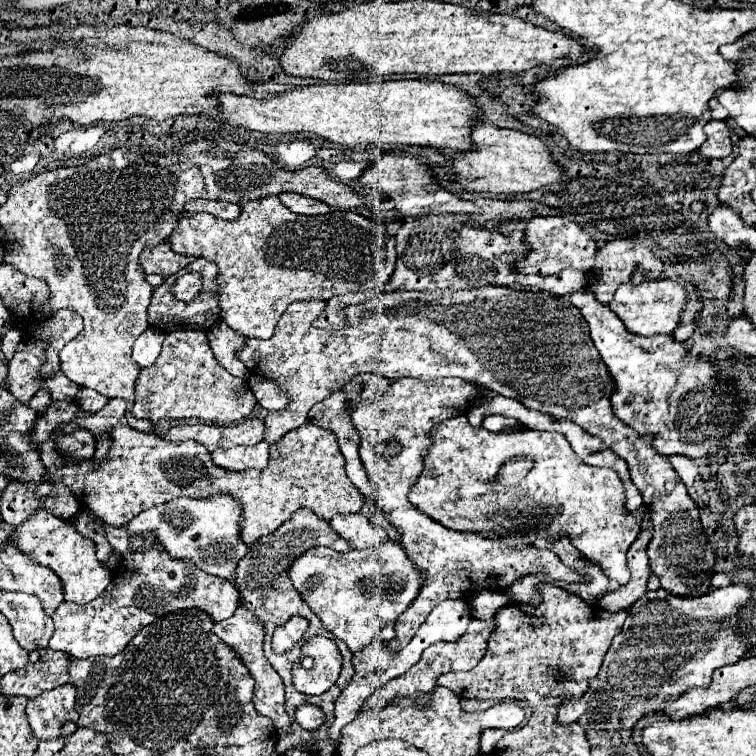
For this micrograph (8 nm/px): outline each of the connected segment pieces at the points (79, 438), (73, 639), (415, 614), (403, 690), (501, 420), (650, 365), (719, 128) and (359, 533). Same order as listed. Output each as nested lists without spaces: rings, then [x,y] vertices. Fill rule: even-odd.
[[[76,430],[74,434],[68,434],[68,436],[62,436],[58,440],[58,452],[62,456],[70,456],[74,460],[88,460],[94,456],[94,450],[96,450],[96,442],[94,442],[94,436],[90,436],[88,430]]]
[[[104,524],[104,528],[108,542],[122,556],[122,572],[112,578],[108,590],[96,600],[84,606],[70,602],[62,602],[58,606],[52,616],[56,624],[56,632],[50,640],[52,650],[68,652],[74,658],[116,656],[144,626],[164,614],[184,608],[198,608],[206,612],[214,622],[222,622],[230,618],[238,608],[240,592],[232,582],[202,572],[196,568],[196,564],[192,564],[192,560],[170,558],[164,548],[156,544],[156,536],[144,544],[144,552],[132,552],[124,526],[112,528]]]
[[[402,378],[392,382],[384,398],[372,404],[364,402],[352,414],[352,422],[362,436],[362,464],[366,468],[370,484],[380,492],[376,506],[398,530],[400,544],[406,556],[412,560],[412,564],[416,564],[418,572],[426,574],[420,596],[416,596],[408,612],[402,612],[402,616],[396,620],[396,636],[388,642],[388,648],[392,652],[400,652],[412,640],[420,624],[424,624],[432,608],[442,600],[470,598],[482,590],[500,592],[530,574],[546,574],[552,580],[562,582],[580,582],[580,572],[576,572],[576,568],[564,566],[560,558],[550,550],[538,550],[534,546],[508,548],[496,538],[452,532],[436,524],[436,520],[432,520],[430,516],[424,516],[424,512],[420,512],[418,508],[412,508],[408,500],[408,488],[416,484],[422,472],[422,458],[430,444],[428,432],[436,424],[452,416],[466,414],[470,400],[476,396],[478,388],[462,378],[436,378],[432,382]]]
[[[472,618],[470,622],[470,628],[468,632],[458,640],[458,642],[438,642],[430,648],[426,648],[422,652],[422,658],[418,660],[418,664],[414,664],[406,674],[390,680],[388,684],[380,686],[368,700],[366,704],[360,708],[362,712],[364,710],[380,710],[380,708],[386,708],[394,698],[412,698],[412,700],[422,700],[422,704],[428,704],[424,700],[430,698],[430,692],[436,688],[436,680],[438,676],[442,674],[448,674],[448,672],[458,671],[470,671],[472,668],[482,660],[484,652],[486,652],[486,642],[490,638],[490,632],[492,632],[492,626],[488,622],[482,622],[482,620],[476,620]]]
[[[486,416],[482,426],[486,430],[492,430],[492,432],[512,432],[512,430],[522,428],[518,420],[512,420],[512,418],[506,418],[506,416]]]
[[[588,288],[572,292],[570,302],[580,308],[582,316],[586,318],[590,326],[590,336],[616,382],[616,392],[612,396],[614,414],[624,424],[632,426],[640,436],[654,436],[654,448],[664,456],[682,454],[700,458],[714,454],[722,446],[722,440],[734,432],[736,416],[740,412],[740,400],[734,396],[734,388],[720,382],[718,378],[720,368],[710,358],[690,356],[688,348],[684,348],[682,342],[674,340],[672,334],[656,334],[644,338],[628,332],[622,320],[608,306],[600,304],[592,296],[592,292],[588,292]]]
[[[710,120],[704,126],[706,142],[700,146],[700,154],[706,158],[726,158],[732,154],[730,128],[724,120]]]
[[[338,514],[330,524],[354,550],[364,550],[388,540],[388,534],[384,530],[376,530],[362,514]]]

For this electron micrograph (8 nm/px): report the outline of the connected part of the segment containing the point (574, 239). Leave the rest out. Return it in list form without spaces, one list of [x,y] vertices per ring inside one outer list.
[[[546,216],[546,218],[532,218],[526,224],[526,244],[538,246],[532,248],[528,258],[518,264],[522,274],[558,274],[564,268],[576,268],[582,272],[590,272],[594,266],[598,244],[596,240],[586,234],[576,222],[560,216]]]

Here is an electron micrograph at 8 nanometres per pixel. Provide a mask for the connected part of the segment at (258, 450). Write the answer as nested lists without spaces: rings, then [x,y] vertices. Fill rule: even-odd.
[[[259,442],[256,446],[236,446],[230,450],[216,450],[212,452],[212,462],[224,470],[244,472],[250,468],[264,470],[269,461],[269,444]]]

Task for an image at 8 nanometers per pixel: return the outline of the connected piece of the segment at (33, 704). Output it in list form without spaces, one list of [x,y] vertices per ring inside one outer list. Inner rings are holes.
[[[58,686],[54,690],[42,692],[36,700],[28,700],[26,706],[28,722],[38,740],[60,738],[62,726],[66,722],[76,722],[76,688]]]

